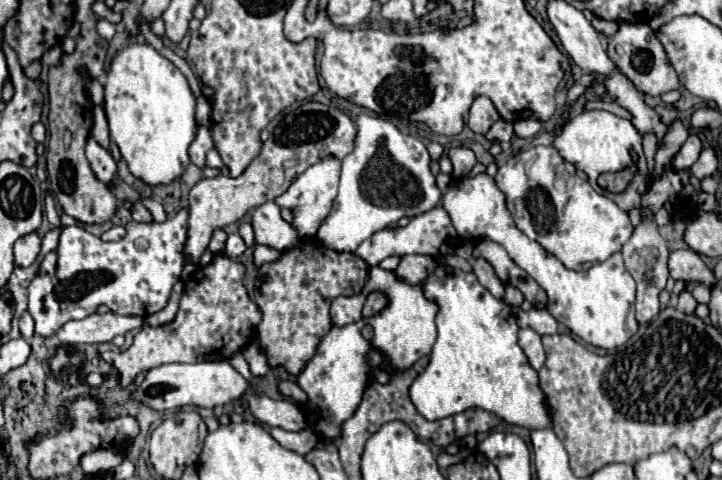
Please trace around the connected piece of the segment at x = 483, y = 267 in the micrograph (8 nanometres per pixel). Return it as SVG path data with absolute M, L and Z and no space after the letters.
M482 257L474 259L474 261L472 261L472 271L474 271L474 275L478 277L478 281L480 281L494 297L498 297L498 299L504 297L504 285L502 285L500 279L496 277L496 273L494 273L494 269L492 269L492 265L490 265L488 261L484 261Z

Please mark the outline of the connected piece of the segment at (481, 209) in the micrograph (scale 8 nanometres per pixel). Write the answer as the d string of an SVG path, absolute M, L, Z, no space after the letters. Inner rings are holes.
M486 173L476 177L464 177L450 185L442 197L442 207L448 211L458 235L464 239L492 239L506 249L512 261L520 265L548 295L546 309L556 321L564 323L576 337L588 345L606 351L624 346L638 331L634 319L634 293L636 283L624 269L622 255L614 253L608 261L596 263L588 271L570 271L554 255L544 251L536 241L530 241L512 221L512 213L506 207L506 197L496 189L496 183Z

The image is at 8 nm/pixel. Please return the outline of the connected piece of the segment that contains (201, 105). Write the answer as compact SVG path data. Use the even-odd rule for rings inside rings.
M204 95L196 97L196 121L198 125L210 125L210 113L212 113L212 107L208 103L208 99Z

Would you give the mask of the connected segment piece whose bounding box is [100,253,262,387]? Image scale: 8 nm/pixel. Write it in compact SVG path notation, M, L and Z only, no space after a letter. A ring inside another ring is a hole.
M216 255L210 265L198 267L184 283L184 295L178 315L172 323L162 327L142 327L128 351L108 351L100 357L120 373L122 387L128 385L138 373L154 369L164 363L198 363L220 361L232 353L244 349L256 333L262 313L256 303L250 301L246 287L242 285L244 265Z

